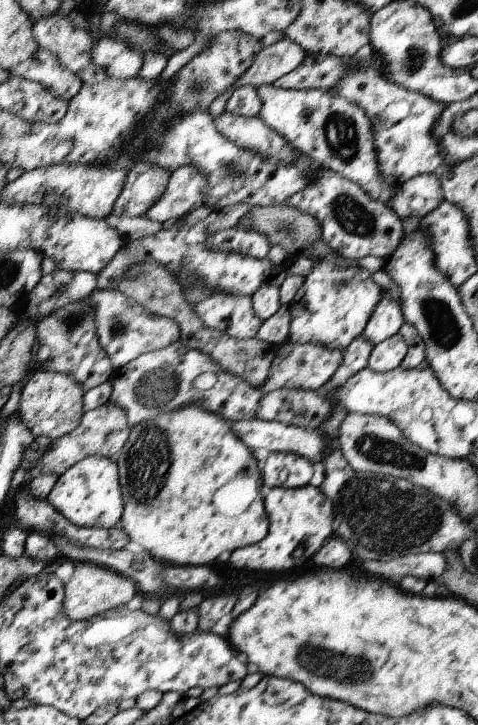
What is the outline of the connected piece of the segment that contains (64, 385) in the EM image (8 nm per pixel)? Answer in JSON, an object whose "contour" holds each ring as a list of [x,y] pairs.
{"contour":[[[36,367],[22,384],[18,415],[33,436],[54,439],[72,432],[84,414],[84,389],[64,373],[53,373]]]}

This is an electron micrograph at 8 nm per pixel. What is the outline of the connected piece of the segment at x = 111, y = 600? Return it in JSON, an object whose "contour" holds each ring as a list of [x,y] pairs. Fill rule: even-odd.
{"contour":[[[90,561],[74,563],[75,571],[72,578],[65,584],[63,600],[64,612],[70,620],[85,621],[111,608],[127,605],[138,593],[138,586],[131,578],[111,568]]]}

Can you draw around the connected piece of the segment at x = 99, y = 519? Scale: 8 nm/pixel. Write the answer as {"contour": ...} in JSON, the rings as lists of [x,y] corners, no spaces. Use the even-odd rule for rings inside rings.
{"contour":[[[99,456],[83,458],[56,479],[46,500],[77,527],[115,527],[121,522],[124,508],[116,459]]]}

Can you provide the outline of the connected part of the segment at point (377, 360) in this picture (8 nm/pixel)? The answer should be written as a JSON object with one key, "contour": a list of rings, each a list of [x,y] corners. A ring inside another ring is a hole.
{"contour":[[[398,332],[377,344],[371,350],[366,366],[377,373],[385,373],[401,366],[408,347],[404,337]]]}

